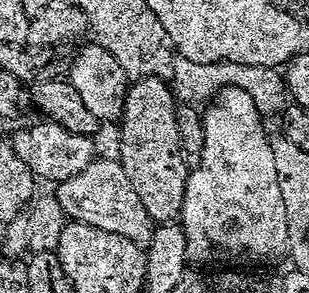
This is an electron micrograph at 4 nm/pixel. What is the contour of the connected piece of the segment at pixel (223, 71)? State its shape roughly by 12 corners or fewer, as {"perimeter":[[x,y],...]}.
{"perimeter":[[177,58],[170,88],[181,104],[198,105],[217,90],[246,91],[263,116],[286,99],[273,66],[196,64]]}

